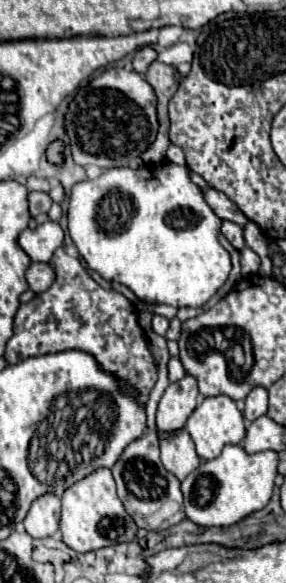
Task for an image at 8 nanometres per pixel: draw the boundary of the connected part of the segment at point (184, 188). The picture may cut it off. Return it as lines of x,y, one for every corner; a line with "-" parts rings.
162,161
162,163
156,163
156,165
142,165
138,169
132,169
132,167
106,169
96,179
86,179
86,181
76,183
70,191
70,197
68,197
68,231
70,231
72,241
76,243
82,259
88,263
88,267
92,271
96,271
102,279
120,283
120,285
128,287
138,299
154,303
154,305
164,303
164,305
172,305
172,307
194,307
194,309
198,309
216,295
216,291
224,285
224,281
226,281
226,277
232,269
230,255
220,241
220,225
222,225
222,219
206,203
202,189
190,179
190,169
186,165
176,165
172,161

